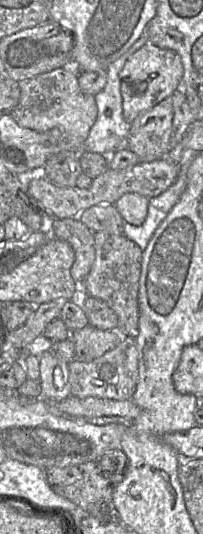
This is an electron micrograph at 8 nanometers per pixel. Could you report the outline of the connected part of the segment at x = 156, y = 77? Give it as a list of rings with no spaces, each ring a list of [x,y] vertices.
[[[147,42],[125,63],[119,73],[123,117],[132,123],[139,114],[152,109],[180,89],[183,65],[180,56],[173,50],[162,49]]]

